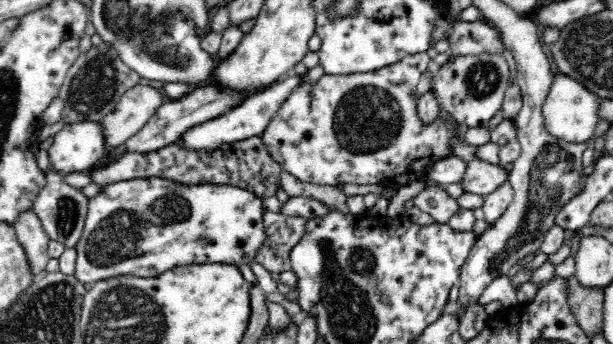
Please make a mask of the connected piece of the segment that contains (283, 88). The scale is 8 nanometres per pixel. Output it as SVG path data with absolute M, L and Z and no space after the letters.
M290 73L284 78L274 83L269 88L264 89L259 93L255 93L254 96L247 98L241 104L233 107L230 111L225 114L219 115L213 120L203 122L199 126L193 126L189 128L179 141L177 142L180 148L185 148L186 150L215 150L225 143L237 142L238 140L245 140L251 138L252 136L261 136L263 131L271 118L277 114L279 106L289 98L289 94L306 80L306 76L297 75Z

